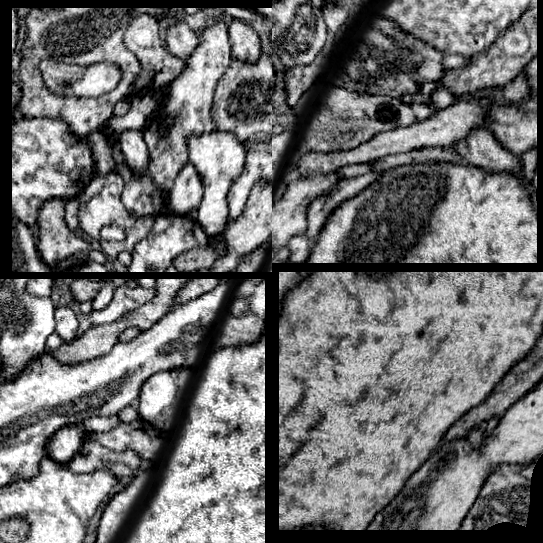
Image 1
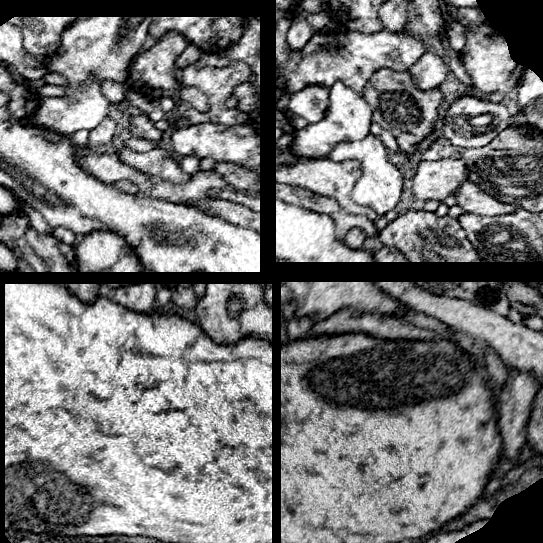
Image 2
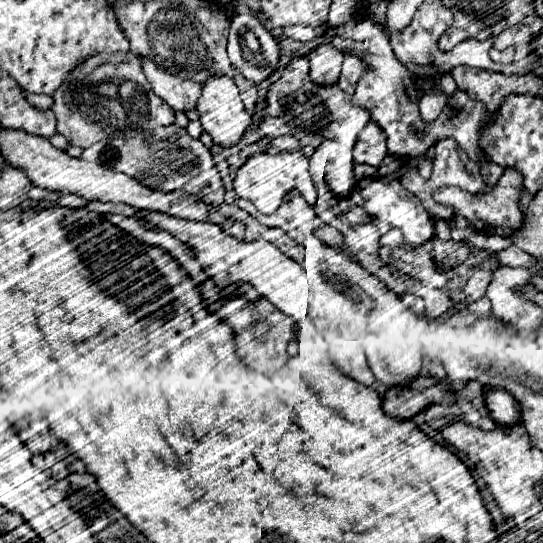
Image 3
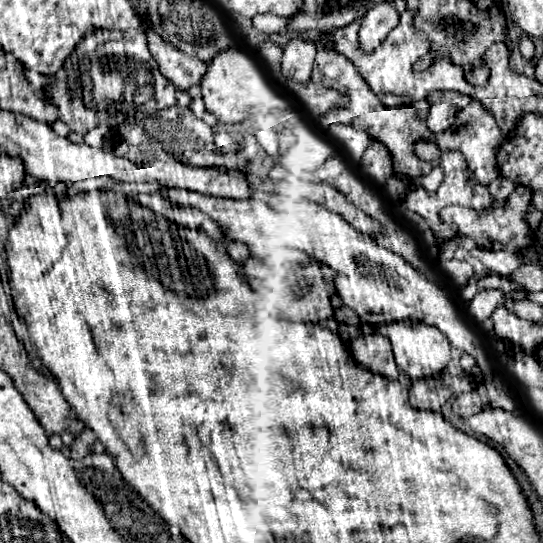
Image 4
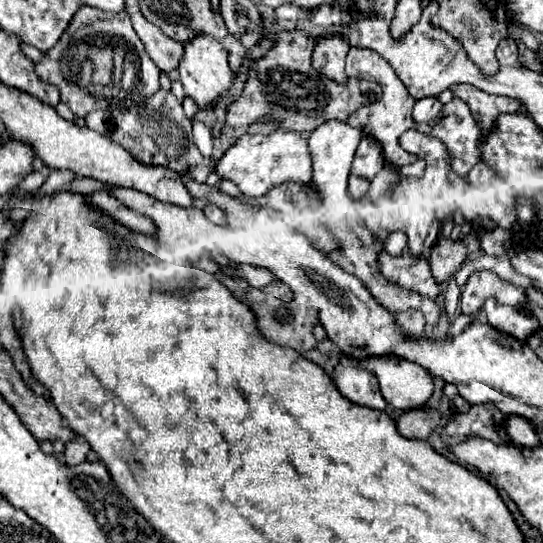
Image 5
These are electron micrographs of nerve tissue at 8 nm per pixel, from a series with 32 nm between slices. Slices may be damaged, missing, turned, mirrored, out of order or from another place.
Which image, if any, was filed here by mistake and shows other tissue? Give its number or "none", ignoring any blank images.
none

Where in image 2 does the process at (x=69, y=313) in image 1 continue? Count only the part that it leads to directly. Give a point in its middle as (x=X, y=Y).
(x=101, y=135)

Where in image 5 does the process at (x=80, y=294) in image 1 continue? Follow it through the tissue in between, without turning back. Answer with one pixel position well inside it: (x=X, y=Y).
(x=446, y=258)

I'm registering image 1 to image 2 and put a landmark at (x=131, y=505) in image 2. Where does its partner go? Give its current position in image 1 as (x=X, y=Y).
(x=347, y=508)

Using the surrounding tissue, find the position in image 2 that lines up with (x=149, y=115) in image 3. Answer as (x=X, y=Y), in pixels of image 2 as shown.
(x=479, y=232)

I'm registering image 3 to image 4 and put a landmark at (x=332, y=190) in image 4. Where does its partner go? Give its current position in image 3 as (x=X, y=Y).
(x=286, y=235)

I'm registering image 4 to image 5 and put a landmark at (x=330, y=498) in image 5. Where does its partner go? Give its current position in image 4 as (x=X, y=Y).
(x=329, y=476)

